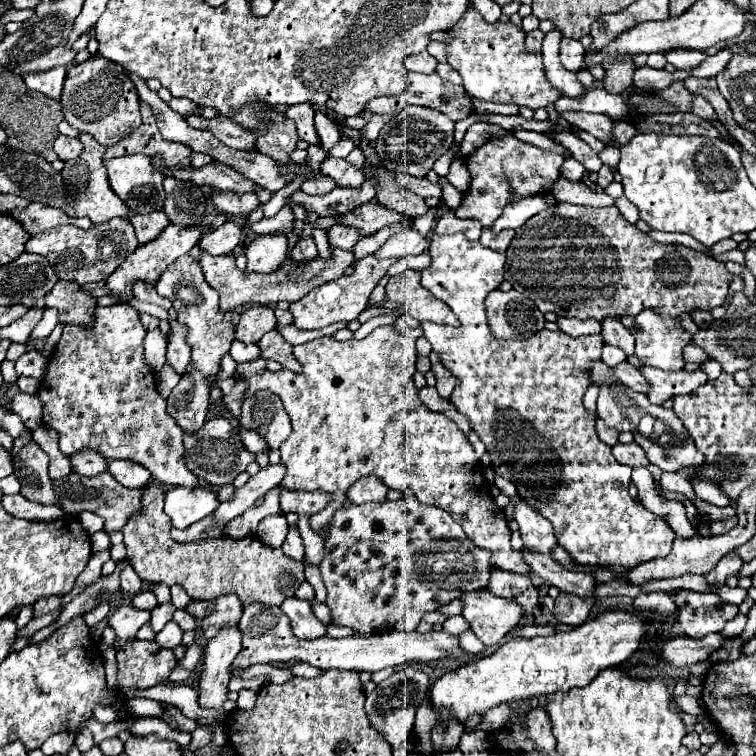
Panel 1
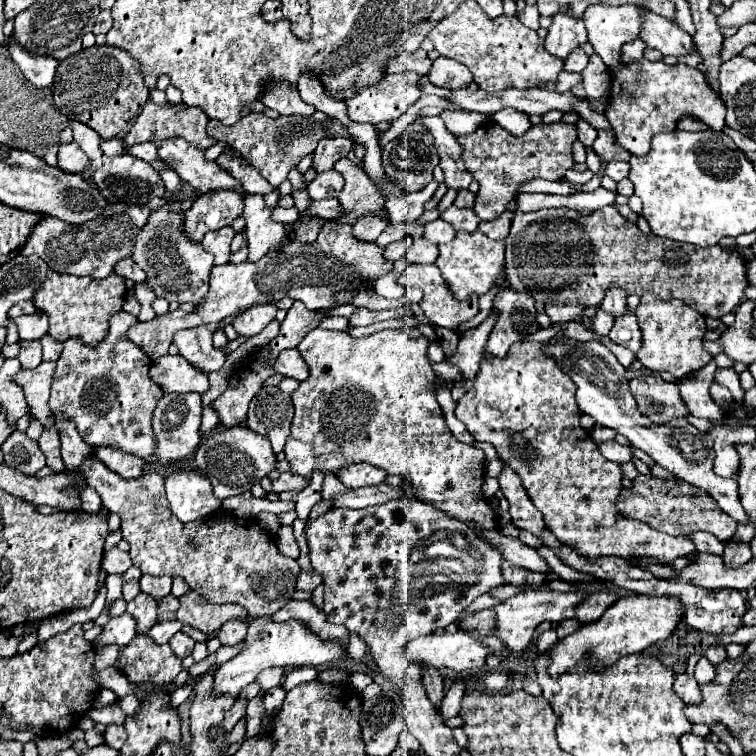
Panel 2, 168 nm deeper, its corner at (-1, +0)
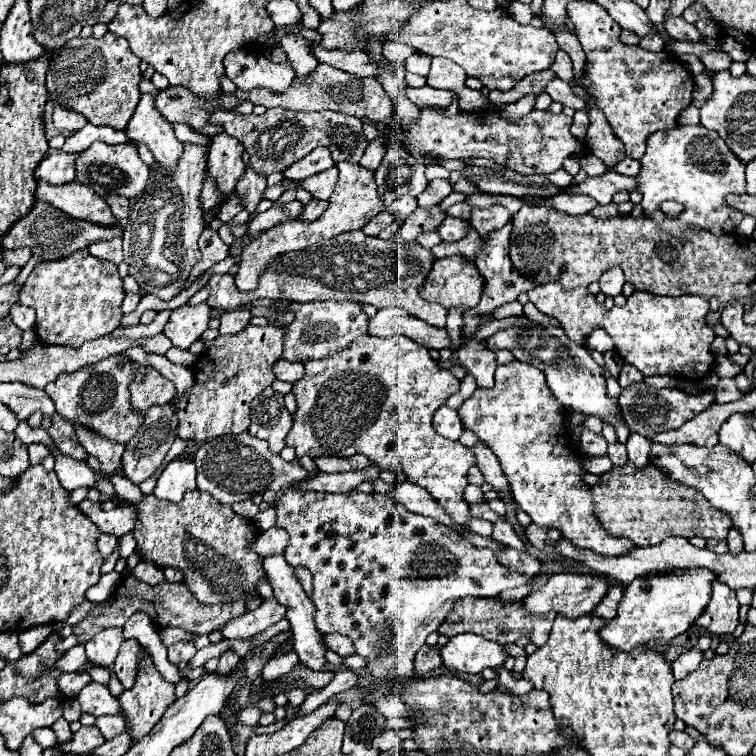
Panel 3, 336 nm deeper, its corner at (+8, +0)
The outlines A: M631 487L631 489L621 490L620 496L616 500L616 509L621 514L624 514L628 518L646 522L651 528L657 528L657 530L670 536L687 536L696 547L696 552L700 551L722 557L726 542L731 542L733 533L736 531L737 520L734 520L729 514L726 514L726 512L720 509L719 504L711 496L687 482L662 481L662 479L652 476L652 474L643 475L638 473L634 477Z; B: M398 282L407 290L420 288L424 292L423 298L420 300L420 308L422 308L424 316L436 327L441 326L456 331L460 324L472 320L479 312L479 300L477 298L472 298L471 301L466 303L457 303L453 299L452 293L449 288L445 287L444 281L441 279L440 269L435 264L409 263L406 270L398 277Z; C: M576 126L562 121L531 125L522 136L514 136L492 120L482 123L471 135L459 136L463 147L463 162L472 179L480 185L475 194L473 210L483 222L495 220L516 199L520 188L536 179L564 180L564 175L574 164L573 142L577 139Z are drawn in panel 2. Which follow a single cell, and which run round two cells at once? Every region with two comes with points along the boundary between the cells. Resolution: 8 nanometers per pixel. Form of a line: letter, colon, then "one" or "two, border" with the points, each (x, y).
A: two, border (685, 535), (688, 532), (702, 529), (713, 533), (725, 543)
B: one
C: one

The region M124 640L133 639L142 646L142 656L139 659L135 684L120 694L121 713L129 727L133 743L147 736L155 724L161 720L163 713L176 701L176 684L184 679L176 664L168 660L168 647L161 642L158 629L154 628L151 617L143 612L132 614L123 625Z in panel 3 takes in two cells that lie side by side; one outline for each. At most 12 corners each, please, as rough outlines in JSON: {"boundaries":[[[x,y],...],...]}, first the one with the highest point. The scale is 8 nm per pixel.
{"boundaries":[[[132,614],[123,625],[124,640],[147,649],[163,678],[173,685],[184,676],[168,660],[151,617]],[[147,649],[135,684],[120,694],[133,743],[176,701],[176,685]]]}

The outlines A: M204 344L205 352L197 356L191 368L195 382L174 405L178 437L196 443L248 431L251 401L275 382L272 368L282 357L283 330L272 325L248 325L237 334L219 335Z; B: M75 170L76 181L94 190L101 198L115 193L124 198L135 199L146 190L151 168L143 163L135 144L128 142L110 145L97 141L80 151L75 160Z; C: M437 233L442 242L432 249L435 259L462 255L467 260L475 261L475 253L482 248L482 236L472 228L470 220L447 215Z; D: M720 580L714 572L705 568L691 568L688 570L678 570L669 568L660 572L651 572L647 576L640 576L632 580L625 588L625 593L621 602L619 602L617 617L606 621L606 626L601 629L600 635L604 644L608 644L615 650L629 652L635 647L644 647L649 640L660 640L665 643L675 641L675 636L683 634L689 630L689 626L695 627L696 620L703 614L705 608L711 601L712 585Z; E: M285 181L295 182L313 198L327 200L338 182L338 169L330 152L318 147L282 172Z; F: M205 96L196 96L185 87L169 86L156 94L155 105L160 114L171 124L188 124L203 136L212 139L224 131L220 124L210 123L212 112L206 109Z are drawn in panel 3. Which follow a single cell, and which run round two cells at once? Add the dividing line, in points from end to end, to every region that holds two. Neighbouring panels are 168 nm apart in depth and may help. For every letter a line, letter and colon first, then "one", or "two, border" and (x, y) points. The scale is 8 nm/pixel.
A: one
B: one
C: two, border (471, 227), (460, 239), (442, 241)
D: one
E: two, border (335, 165), (333, 164), (322, 171), (308, 175), (295, 182)
F: one

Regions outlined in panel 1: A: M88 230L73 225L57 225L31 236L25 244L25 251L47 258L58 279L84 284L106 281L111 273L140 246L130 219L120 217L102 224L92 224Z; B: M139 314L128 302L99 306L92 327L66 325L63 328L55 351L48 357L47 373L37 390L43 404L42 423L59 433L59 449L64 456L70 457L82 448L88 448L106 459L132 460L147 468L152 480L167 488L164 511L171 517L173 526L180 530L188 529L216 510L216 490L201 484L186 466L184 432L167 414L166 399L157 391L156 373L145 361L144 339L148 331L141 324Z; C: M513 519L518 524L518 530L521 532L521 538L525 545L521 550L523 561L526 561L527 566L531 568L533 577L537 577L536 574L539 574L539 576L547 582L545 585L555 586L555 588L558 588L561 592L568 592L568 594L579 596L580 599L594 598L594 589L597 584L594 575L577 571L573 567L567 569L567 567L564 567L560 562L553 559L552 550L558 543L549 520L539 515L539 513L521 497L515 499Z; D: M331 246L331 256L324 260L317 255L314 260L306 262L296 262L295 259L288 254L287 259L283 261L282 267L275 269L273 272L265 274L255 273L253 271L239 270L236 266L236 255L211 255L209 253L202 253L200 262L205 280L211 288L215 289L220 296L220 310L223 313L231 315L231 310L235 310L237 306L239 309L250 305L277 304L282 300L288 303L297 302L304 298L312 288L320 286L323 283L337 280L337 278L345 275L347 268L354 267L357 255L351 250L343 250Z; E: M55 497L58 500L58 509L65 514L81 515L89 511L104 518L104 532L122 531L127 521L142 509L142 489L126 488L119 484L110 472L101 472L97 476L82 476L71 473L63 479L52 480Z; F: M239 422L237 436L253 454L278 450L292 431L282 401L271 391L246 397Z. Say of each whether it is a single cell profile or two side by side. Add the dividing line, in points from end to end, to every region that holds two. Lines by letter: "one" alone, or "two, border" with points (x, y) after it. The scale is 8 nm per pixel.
A: one
B: two, border (200, 484), (194, 487), (175, 485), (167, 488)
C: two, border (524, 547), (531, 551), (543, 554), (549, 553), (551, 555)
D: one
E: one
F: two, border (240, 422), (244, 427), (256, 431), (266, 441), (269, 449)

